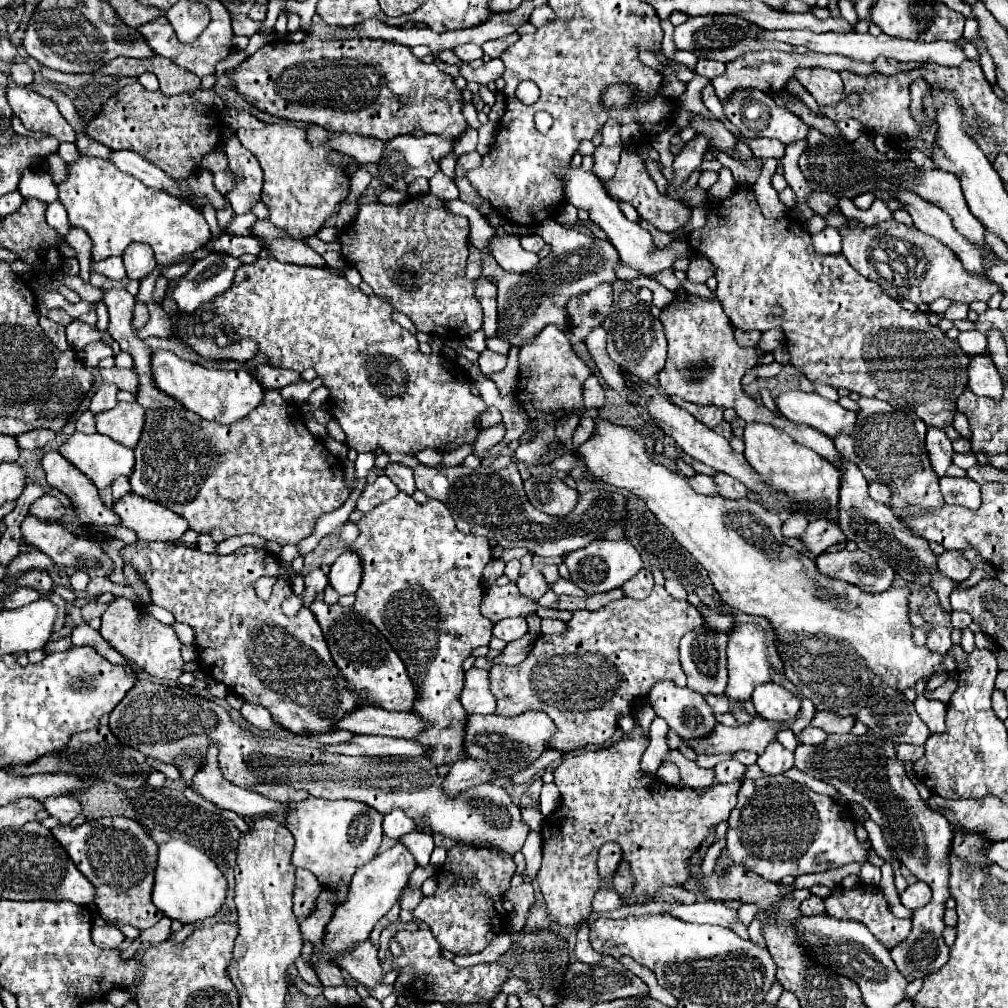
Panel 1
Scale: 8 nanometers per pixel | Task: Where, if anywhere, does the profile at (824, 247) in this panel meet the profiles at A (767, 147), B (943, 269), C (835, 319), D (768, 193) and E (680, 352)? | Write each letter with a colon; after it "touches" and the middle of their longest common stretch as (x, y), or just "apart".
A: apart
B: touches (841, 240)
C: touches (821, 253)
D: apart
E: apart

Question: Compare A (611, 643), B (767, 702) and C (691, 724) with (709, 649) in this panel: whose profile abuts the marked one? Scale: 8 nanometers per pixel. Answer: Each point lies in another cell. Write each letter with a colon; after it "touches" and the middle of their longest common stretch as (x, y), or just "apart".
A: touches (679, 655)
B: apart
C: touches (695, 690)

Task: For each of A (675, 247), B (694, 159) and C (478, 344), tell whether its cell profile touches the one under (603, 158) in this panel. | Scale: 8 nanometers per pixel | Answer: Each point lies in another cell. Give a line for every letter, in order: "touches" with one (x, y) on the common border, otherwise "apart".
A: touches (597, 177)
B: apart
C: apart

